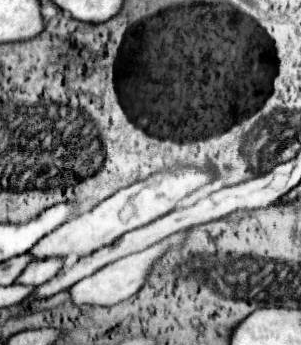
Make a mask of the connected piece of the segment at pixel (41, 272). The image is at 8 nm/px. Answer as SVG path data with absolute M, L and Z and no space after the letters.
M44 259L44 261L36 261L30 263L24 269L24 275L20 275L20 279L16 279L16 283L32 283L34 287L46 283L50 277L54 277L60 267L62 267L62 259Z

